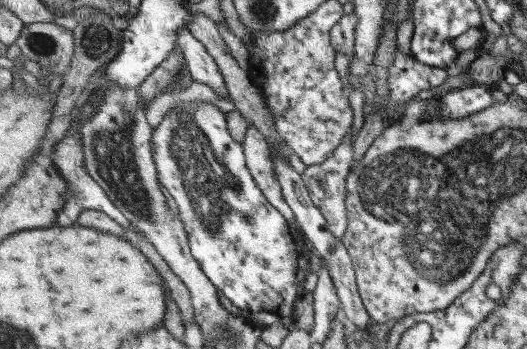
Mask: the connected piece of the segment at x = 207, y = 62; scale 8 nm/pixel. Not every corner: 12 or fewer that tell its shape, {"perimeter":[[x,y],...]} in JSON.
{"perimeter":[[180,28],[176,49],[191,77],[222,97],[231,97],[219,65],[188,28]]}

